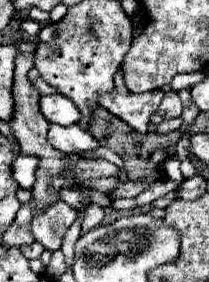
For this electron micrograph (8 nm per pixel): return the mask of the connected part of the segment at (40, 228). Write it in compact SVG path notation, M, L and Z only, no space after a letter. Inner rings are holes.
M62 200L54 202L54 206L48 206L46 210L34 210L34 218L32 218L34 240L40 242L46 250L52 252L58 250L64 232L72 226L74 220L76 220L76 210L72 210Z

